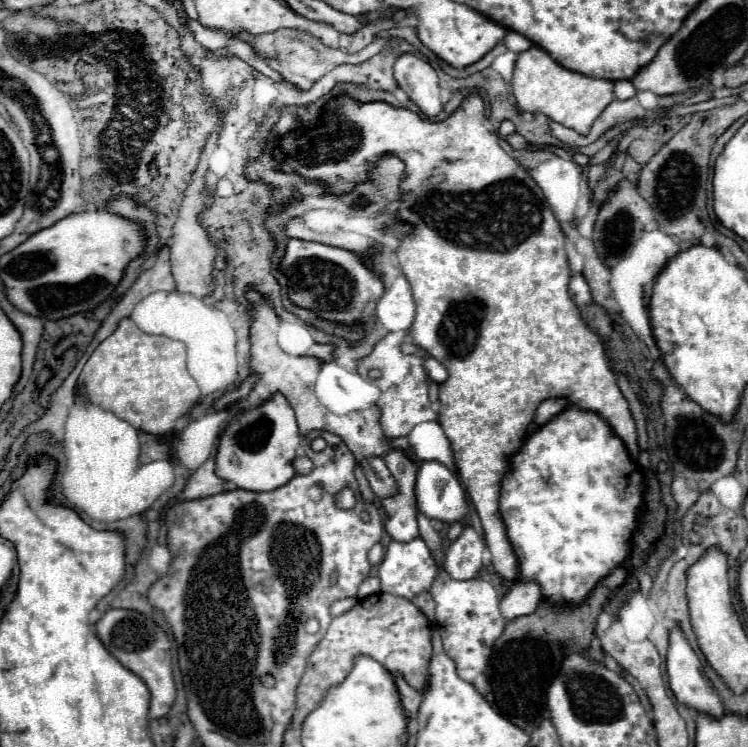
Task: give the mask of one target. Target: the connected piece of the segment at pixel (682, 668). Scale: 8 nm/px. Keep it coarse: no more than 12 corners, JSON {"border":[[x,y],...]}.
{"border":[[679,627],[667,675],[677,701],[711,719],[725,709]]}

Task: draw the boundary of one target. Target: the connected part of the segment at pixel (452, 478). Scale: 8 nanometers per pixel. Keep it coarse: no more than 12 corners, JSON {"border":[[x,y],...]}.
{"border":[[439,461],[417,471],[419,511],[441,523],[471,525],[459,477]]}

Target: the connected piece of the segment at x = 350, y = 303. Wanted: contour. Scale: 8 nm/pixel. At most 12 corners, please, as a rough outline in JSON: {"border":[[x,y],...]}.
{"border":[[289,239],[289,297],[329,321],[369,321],[373,257]]}

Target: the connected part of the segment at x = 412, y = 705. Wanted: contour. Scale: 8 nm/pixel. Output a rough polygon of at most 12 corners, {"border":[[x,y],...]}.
{"border":[[395,673],[395,683],[401,693],[403,707],[409,717],[421,703],[421,693],[413,689],[403,675]]}

